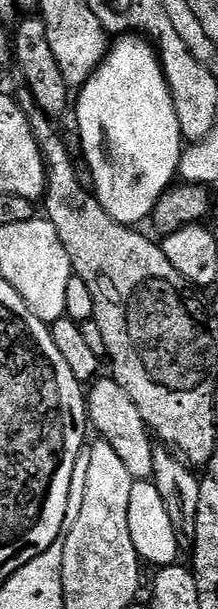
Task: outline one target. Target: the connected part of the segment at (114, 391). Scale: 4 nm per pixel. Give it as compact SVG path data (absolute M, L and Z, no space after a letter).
M105 376L100 378L91 389L89 387L86 393L85 412L90 413L90 421L94 424L95 431L98 432L97 436L108 442L112 451L116 451L120 463L124 463L128 475L132 475L134 482L149 481L154 476L152 455L156 448L152 434L146 428L136 403L128 399L128 391L124 391L124 387L120 387L120 383L116 383L113 376Z

